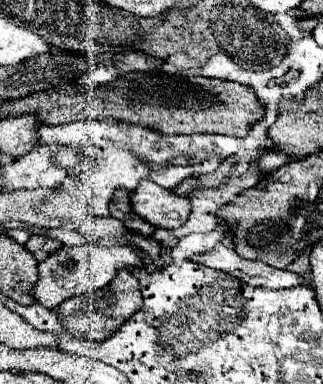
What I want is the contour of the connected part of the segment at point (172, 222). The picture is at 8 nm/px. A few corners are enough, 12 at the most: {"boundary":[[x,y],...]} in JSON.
{"boundary":[[148,179],[130,197],[134,213],[160,229],[184,225],[192,209]]}

